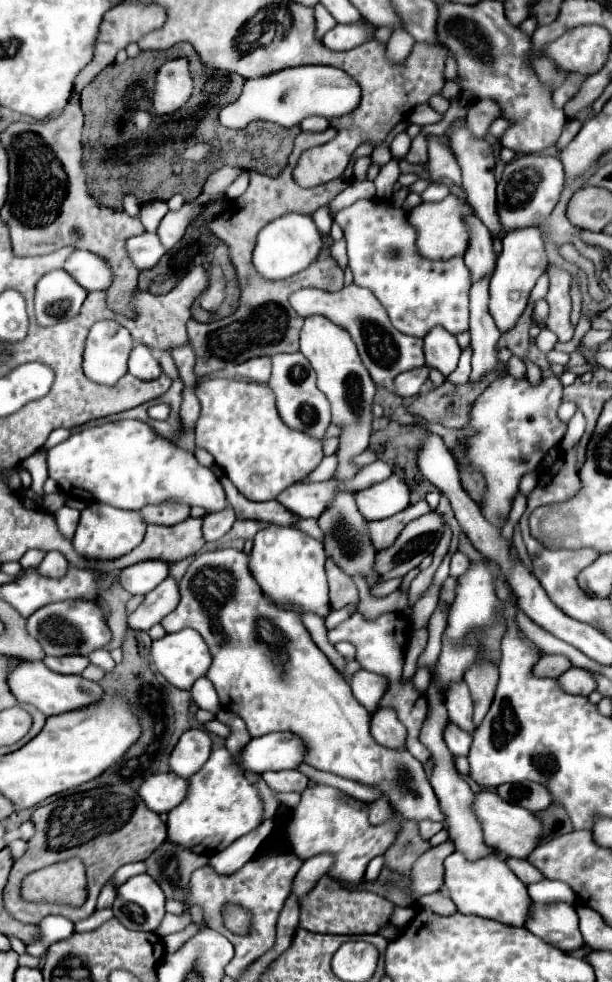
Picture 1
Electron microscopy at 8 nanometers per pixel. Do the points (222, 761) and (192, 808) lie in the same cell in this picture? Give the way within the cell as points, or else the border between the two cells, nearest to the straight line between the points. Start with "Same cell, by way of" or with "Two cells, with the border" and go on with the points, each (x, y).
Same cell, by way of (196, 806)

